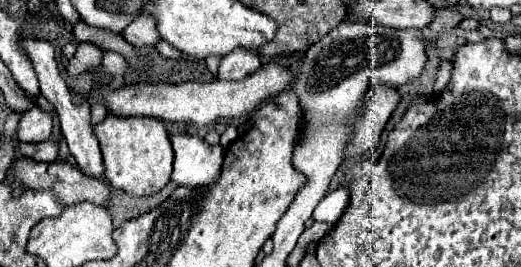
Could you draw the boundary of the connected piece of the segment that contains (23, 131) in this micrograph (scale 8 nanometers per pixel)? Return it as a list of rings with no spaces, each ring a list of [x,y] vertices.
[[[33,106],[33,110],[27,110],[19,122],[17,138],[19,142],[45,142],[45,138],[51,136],[53,128],[53,116],[49,112],[43,112],[39,106]]]

